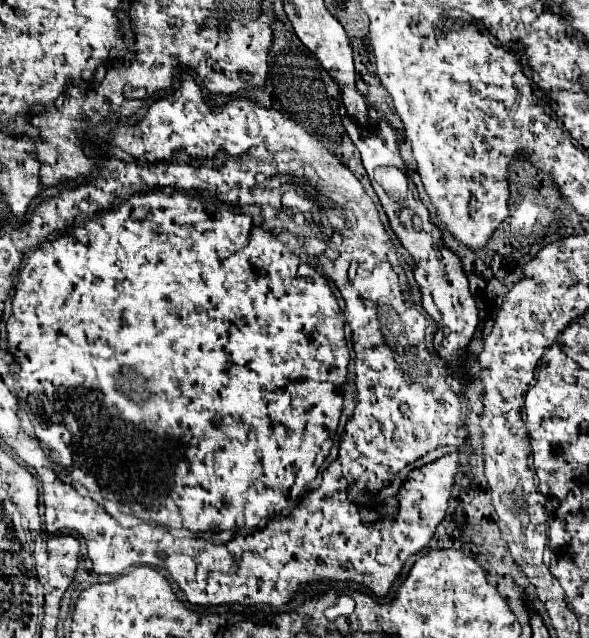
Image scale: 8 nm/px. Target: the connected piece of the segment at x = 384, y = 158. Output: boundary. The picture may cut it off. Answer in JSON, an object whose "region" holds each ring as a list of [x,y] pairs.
{"region":[[[341,107],[343,125],[345,125],[349,137],[353,139],[353,143],[357,145],[367,173],[373,173],[375,167],[389,165],[389,163],[397,165],[397,167],[405,167],[399,157],[399,151],[397,151],[397,137],[395,137],[393,127],[387,125],[385,121],[381,121],[381,117],[371,107],[369,107],[369,113],[371,113],[371,121],[375,121],[375,125],[379,127],[379,133],[375,133],[375,139],[379,139],[379,141],[375,141],[373,137],[365,137],[365,139],[359,137],[359,127],[355,125],[355,121],[351,121],[351,117],[347,117],[347,113],[343,113],[343,107]]]}

